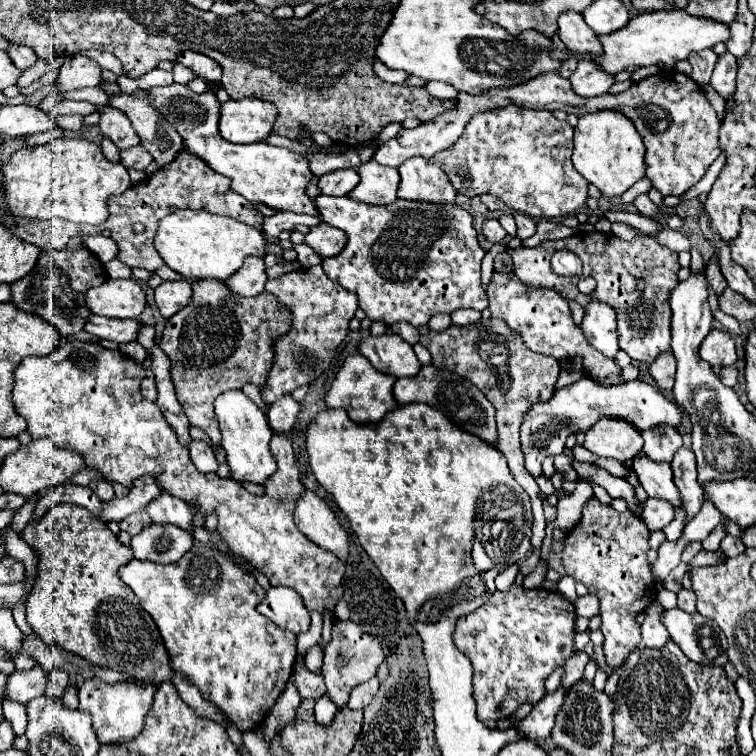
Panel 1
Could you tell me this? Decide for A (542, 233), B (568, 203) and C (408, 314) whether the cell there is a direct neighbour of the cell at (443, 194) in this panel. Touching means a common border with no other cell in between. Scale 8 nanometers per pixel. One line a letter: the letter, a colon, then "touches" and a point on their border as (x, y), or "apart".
A: apart
B: touches (445, 173)
C: touches (425, 202)

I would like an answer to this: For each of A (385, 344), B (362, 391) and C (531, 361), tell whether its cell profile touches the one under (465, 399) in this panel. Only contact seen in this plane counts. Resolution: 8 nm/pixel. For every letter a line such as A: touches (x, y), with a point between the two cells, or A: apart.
A: touches (411, 376)
B: touches (394, 394)
C: touches (470, 381)

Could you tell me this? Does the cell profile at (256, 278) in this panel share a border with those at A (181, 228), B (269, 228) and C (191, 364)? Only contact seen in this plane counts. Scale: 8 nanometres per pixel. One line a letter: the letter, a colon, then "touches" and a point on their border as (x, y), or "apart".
A: touches (242, 265)
B: apart
C: touches (239, 295)

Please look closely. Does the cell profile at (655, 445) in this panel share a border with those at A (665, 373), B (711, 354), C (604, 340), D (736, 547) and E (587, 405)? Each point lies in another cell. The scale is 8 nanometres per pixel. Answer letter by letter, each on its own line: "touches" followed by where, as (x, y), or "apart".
A: apart
B: apart
C: apart
D: apart
E: touches (659, 425)

